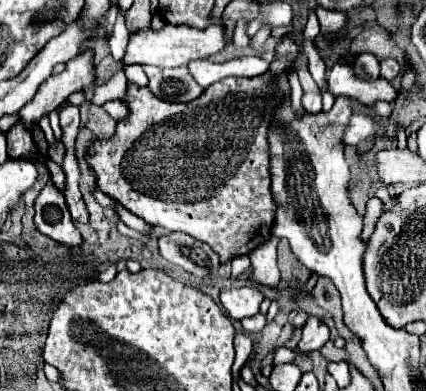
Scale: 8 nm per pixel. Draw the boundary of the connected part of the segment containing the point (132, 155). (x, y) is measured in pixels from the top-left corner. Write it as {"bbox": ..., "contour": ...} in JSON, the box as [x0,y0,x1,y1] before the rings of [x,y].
{"bbox":[88,36,298,264],"contour":[[[282,36],[278,48],[276,48],[276,56],[274,60],[270,62],[270,70],[260,74],[260,76],[254,76],[254,78],[224,78],[220,82],[214,82],[212,86],[208,86],[202,96],[198,96],[196,100],[188,102],[188,104],[170,104],[170,102],[164,102],[164,100],[158,100],[148,88],[138,88],[134,84],[128,84],[128,94],[126,94],[126,102],[128,102],[128,108],[130,108],[130,116],[124,120],[124,122],[118,122],[118,128],[116,128],[116,134],[112,140],[96,140],[94,146],[90,148],[90,154],[88,154],[88,164],[94,168],[96,172],[96,186],[116,198],[124,208],[128,208],[132,214],[140,216],[144,222],[152,224],[152,226],[162,226],[170,232],[178,230],[178,232],[186,232],[190,236],[196,236],[198,240],[210,244],[218,254],[220,254],[220,262],[226,264],[230,262],[232,258],[236,256],[248,256],[254,248],[258,248],[260,244],[264,244],[268,238],[270,238],[270,232],[272,232],[272,224],[274,224],[274,216],[276,216],[276,202],[272,198],[272,174],[270,174],[270,154],[268,154],[268,128],[270,128],[270,122],[272,122],[272,116],[276,114],[276,110],[282,106],[282,102],[286,98],[290,98],[290,82],[288,76],[288,68],[294,68],[296,66],[296,58],[292,56],[298,56],[296,52],[296,44],[290,36]]]}

